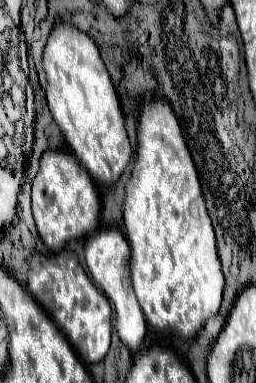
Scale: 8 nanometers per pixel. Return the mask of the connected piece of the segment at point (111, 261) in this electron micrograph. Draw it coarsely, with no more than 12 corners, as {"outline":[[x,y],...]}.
{"outline":[[102,227],[86,241],[88,271],[110,299],[134,353],[146,319],[128,283],[128,241]]}

